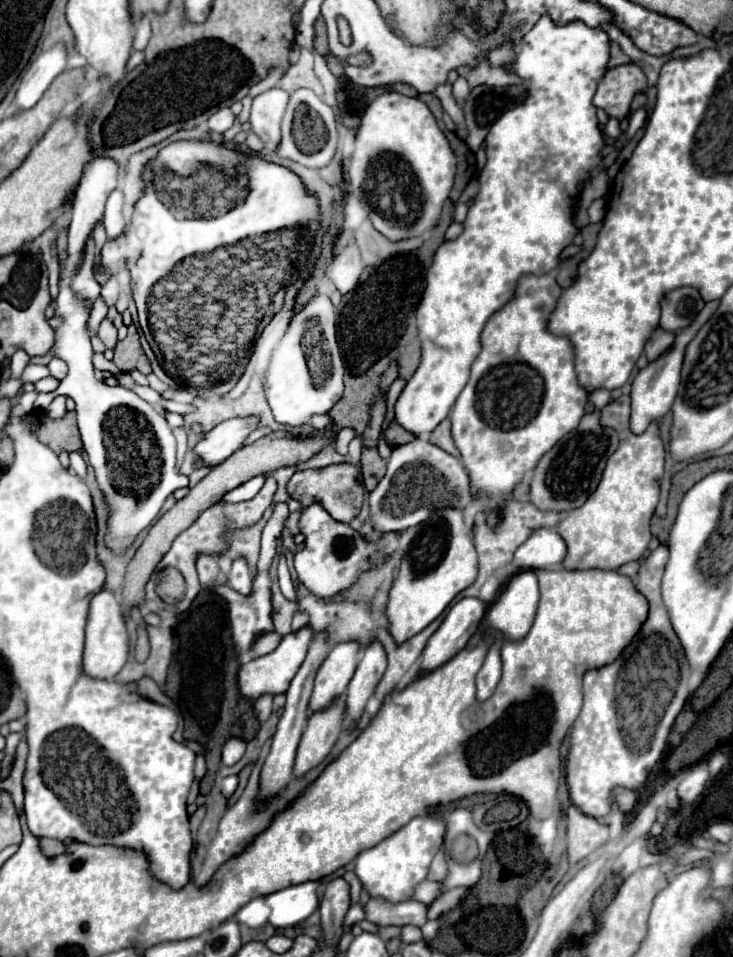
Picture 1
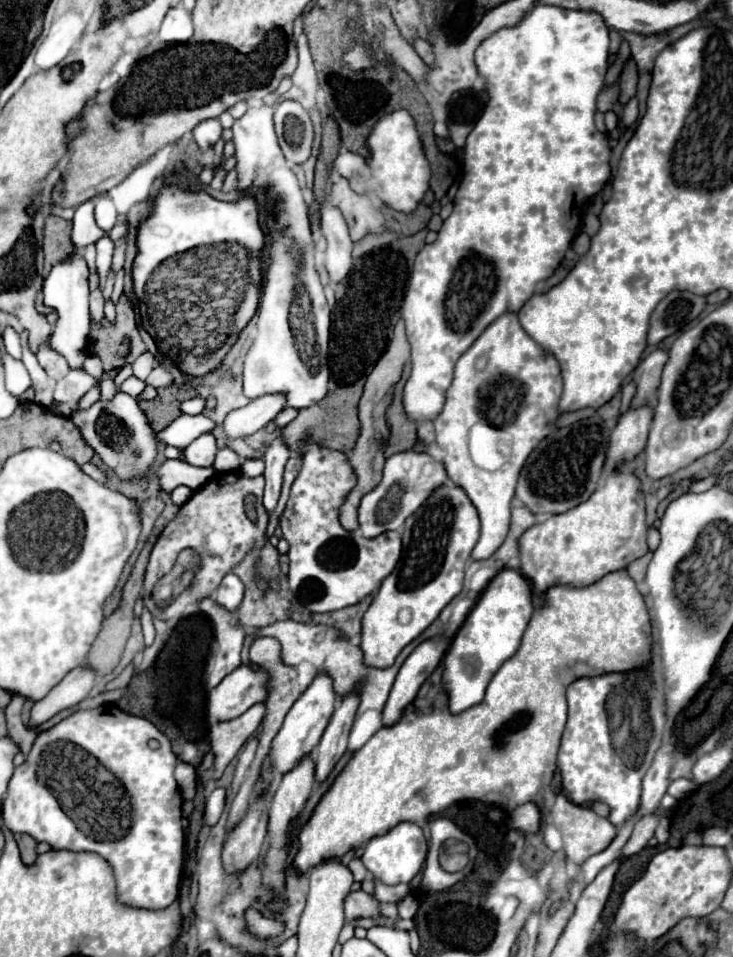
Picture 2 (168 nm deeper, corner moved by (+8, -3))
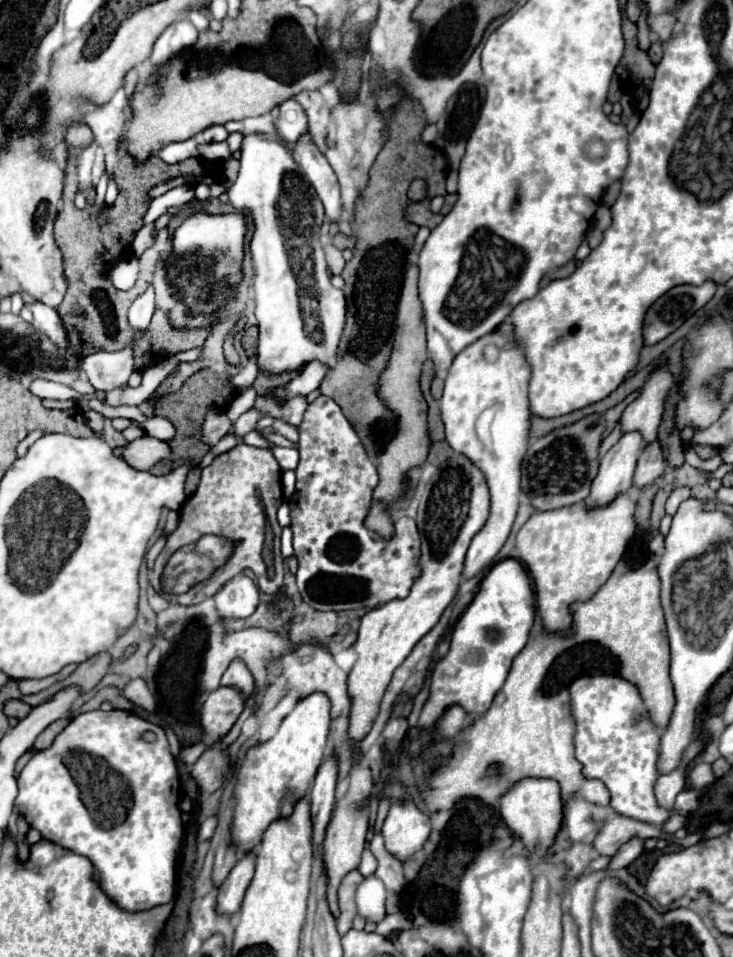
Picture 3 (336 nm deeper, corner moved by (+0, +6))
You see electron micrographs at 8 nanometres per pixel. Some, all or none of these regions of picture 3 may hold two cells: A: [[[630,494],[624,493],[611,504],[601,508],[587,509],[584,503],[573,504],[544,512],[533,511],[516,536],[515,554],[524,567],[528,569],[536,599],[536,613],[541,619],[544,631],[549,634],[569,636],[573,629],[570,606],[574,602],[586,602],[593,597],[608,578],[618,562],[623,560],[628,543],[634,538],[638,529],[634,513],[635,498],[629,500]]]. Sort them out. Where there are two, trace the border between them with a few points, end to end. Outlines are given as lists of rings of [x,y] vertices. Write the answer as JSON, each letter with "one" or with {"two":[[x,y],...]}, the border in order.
{"A":"one"}

